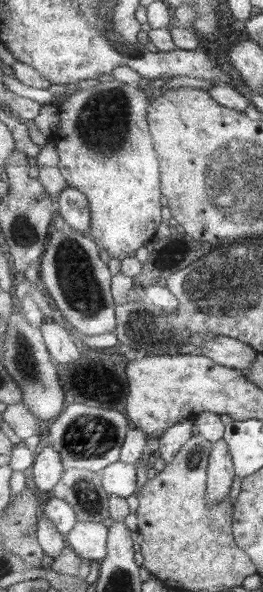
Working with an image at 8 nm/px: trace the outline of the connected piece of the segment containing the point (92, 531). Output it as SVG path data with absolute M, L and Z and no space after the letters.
M79 521L66 537L83 561L103 561L108 555L109 527L102 522Z

